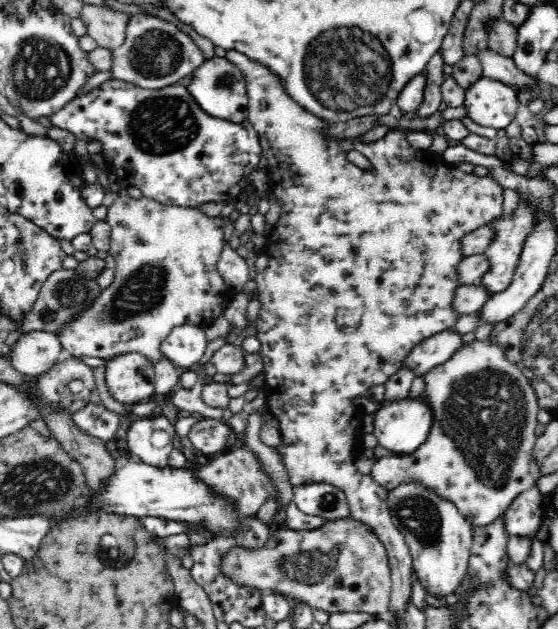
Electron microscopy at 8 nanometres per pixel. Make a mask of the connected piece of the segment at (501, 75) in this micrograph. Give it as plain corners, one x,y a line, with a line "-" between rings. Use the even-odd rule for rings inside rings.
488,47
473,54
478,57
478,62
483,68
482,78
495,79
510,87
520,87
520,85
526,87
538,83
538,78
528,77
522,73
511,57
504,57

